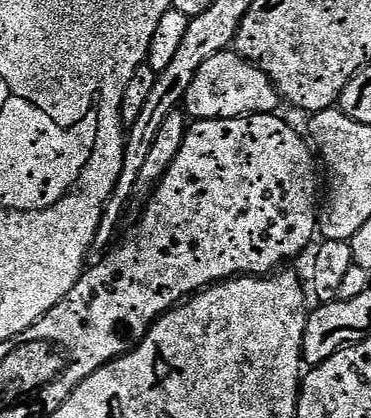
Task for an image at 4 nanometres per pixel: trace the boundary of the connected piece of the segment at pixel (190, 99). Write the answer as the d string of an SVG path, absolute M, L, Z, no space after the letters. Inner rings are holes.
M222 52L210 58L191 80L184 99L184 110L191 119L199 122L227 120L250 120L255 116L275 113L280 95L262 70L238 57L234 52Z

